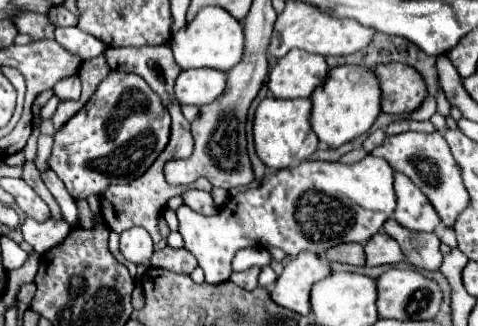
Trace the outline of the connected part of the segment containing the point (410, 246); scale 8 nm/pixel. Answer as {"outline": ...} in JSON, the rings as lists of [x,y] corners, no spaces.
{"outline":[[[392,218],[384,224],[384,230],[400,244],[408,264],[412,264],[416,268],[430,270],[430,272],[436,272],[440,268],[440,264],[442,264],[440,238],[434,232],[404,230]]]}

